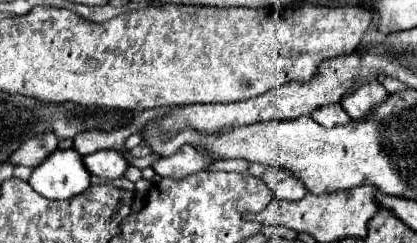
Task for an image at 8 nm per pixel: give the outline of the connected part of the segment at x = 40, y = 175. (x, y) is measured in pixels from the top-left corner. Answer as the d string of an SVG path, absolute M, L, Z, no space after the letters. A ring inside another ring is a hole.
M54 150L32 170L32 188L50 200L68 200L90 186L90 172L76 150Z

